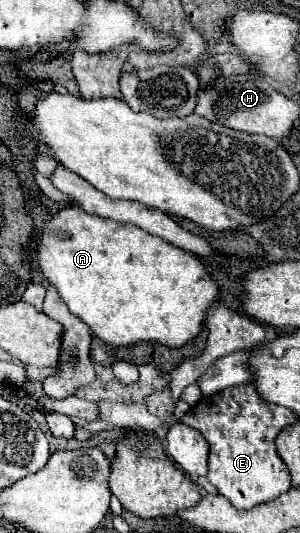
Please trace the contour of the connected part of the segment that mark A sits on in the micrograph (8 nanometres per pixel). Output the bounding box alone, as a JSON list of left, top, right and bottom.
[37,207,219,349]

